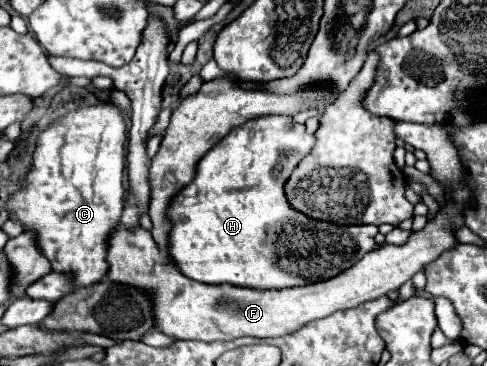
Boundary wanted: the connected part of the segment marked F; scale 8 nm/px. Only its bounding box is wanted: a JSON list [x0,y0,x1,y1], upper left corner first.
[107,112,471,342]

